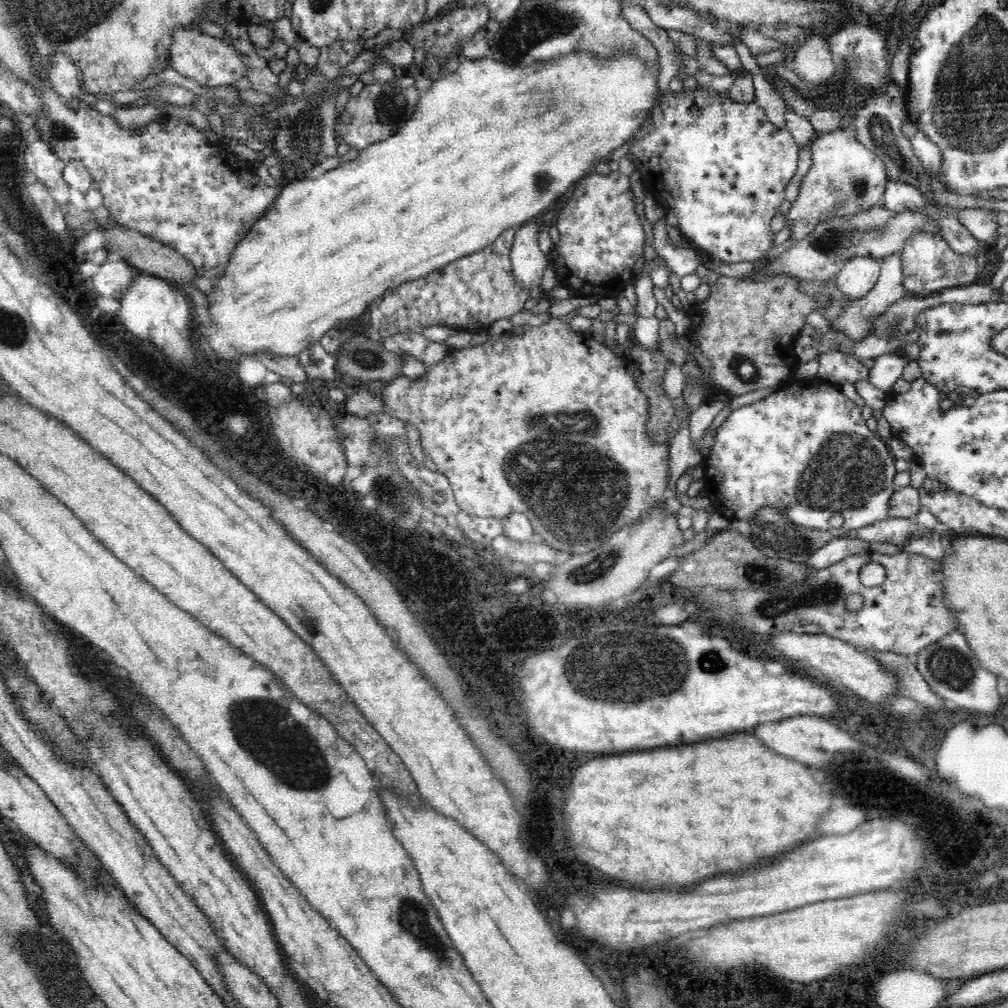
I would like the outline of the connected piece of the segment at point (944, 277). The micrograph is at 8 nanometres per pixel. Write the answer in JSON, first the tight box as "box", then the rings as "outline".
{"box":[899,232,978,296],"outline":[[[920,232],[908,238],[899,257],[904,275],[904,289],[911,294],[928,296],[932,292],[973,284],[977,278],[978,265],[975,258],[958,254],[942,236],[938,238],[929,232]]]}

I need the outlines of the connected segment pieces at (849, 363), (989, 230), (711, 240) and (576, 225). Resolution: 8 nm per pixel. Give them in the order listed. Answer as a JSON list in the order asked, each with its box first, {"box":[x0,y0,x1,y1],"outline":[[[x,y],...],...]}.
[{"box":[817,350,869,386],"outline":[[[837,350],[828,354],[820,353],[818,360],[817,378],[828,381],[832,385],[840,386],[845,382],[854,385],[856,382],[869,380],[869,370],[866,368],[866,364]]]},{"box":[956,209,1000,244],"outline":[[[963,209],[956,211],[958,220],[978,239],[992,244],[998,238],[1000,222],[985,209]]]},{"box":[628,84,801,264],"outline":[[[700,84],[692,90],[680,91],[678,93],[668,90],[663,93],[660,104],[655,108],[652,117],[646,122],[640,133],[636,134],[636,139],[632,142],[630,150],[628,150],[628,160],[633,164],[636,172],[640,175],[640,179],[645,187],[645,193],[650,193],[656,200],[656,203],[665,210],[665,213],[671,213],[679,220],[679,230],[682,238],[692,244],[693,248],[698,252],[706,254],[710,258],[716,258],[720,262],[726,264],[740,264],[740,262],[765,261],[766,254],[772,254],[774,246],[776,246],[776,232],[772,230],[772,220],[778,215],[785,214],[786,208],[789,206],[786,202],[786,188],[792,182],[792,178],[796,176],[798,170],[798,156],[801,147],[796,145],[790,129],[776,128],[772,122],[766,117],[764,108],[757,106],[754,102],[742,103],[734,102],[734,98],[716,90],[712,87],[704,87]]]},{"box":[547,171,646,296],"outline":[[[620,171],[609,176],[593,174],[586,176],[575,185],[570,198],[559,211],[555,220],[560,242],[554,244],[549,257],[552,258],[547,274],[548,283],[562,284],[573,290],[576,296],[614,296],[630,284],[633,284],[642,267],[642,248],[646,234],[646,223],[640,212],[640,197],[631,189],[631,180]]]}]

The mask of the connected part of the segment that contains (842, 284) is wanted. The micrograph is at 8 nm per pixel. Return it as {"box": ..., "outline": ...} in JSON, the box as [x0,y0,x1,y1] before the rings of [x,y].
{"box":[837,257,881,301],"outline":[[[856,257],[849,260],[837,275],[838,290],[846,300],[857,301],[875,288],[881,272],[881,260]]]}

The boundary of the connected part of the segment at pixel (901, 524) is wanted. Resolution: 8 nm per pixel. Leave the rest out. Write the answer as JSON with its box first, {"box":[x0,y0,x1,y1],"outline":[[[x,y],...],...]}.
{"box":[851,517,939,551],"outline":[[[890,517],[887,520],[874,522],[872,526],[866,526],[862,530],[852,532],[851,536],[860,537],[872,544],[878,545],[886,542],[886,544],[894,544],[898,546],[899,551],[906,550],[906,544],[914,538],[932,538],[939,536],[936,530],[932,528],[924,528],[915,520],[910,518]]]}

